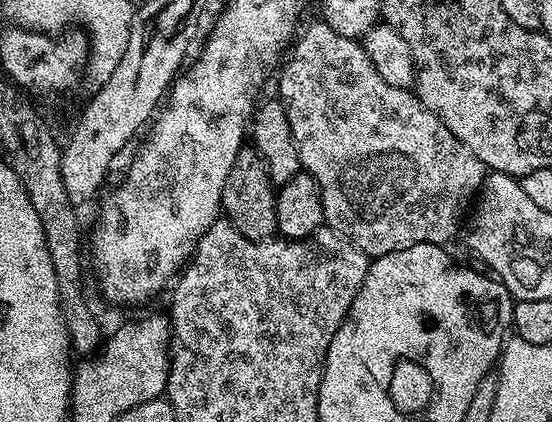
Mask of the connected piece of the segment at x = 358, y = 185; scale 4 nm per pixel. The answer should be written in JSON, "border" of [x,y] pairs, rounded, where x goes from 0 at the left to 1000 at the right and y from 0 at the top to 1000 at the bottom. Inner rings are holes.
{"border":[[[574,50],[565,55],[554,73],[549,69],[543,88],[531,102],[533,140],[525,149],[520,145],[509,159],[511,187],[504,194],[504,220],[500,223],[518,268],[522,294],[527,299],[527,322],[533,329],[534,351],[540,355],[545,400],[553,410],[563,412],[580,445],[583,500],[591,514],[589,533],[596,543],[611,545],[639,583],[650,583],[670,616],[696,607],[703,597],[717,597],[725,588],[739,588],[746,578],[783,578],[806,585],[808,573],[819,571],[828,555],[832,562],[833,538],[841,526],[837,495],[844,486],[848,486],[846,491],[853,486],[855,472],[877,438],[873,382],[848,348],[833,341],[833,332],[826,332],[826,322],[819,322],[819,313],[812,313],[812,303],[804,303],[804,294],[793,277],[783,265],[775,265],[775,256],[768,256],[768,246],[757,235],[755,223],[732,209],[710,209],[710,199],[696,199],[696,190],[688,190],[688,171],[681,171],[681,161],[674,161],[674,142],[667,142],[667,123],[659,123],[650,92],[616,85],[616,76],[601,76],[601,66],[591,50]]]}

